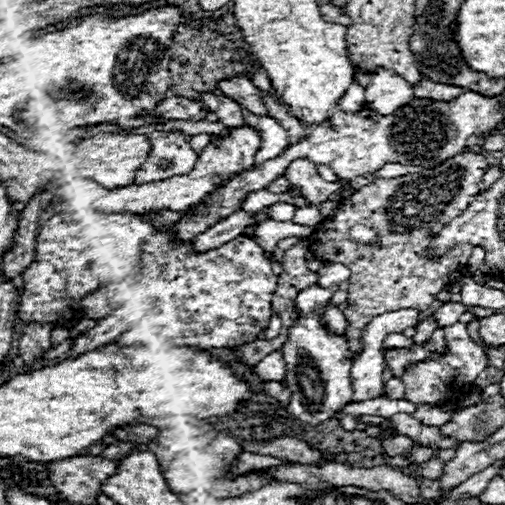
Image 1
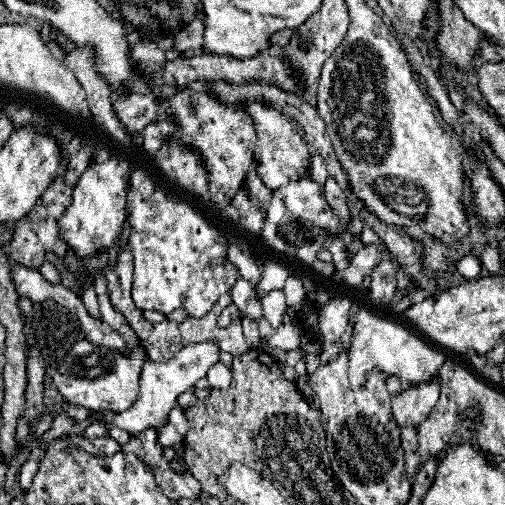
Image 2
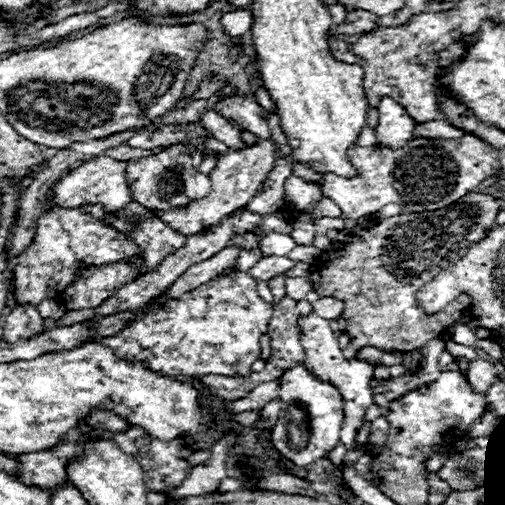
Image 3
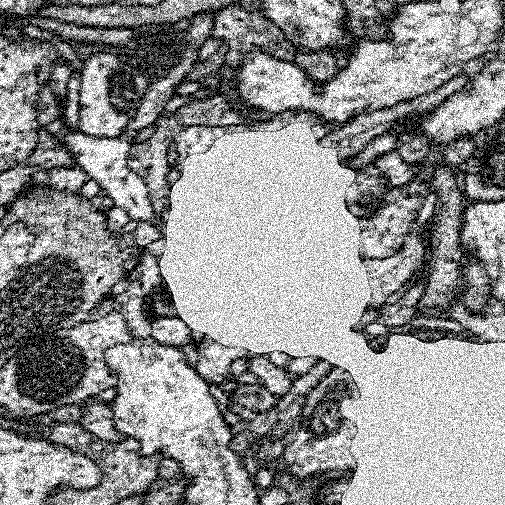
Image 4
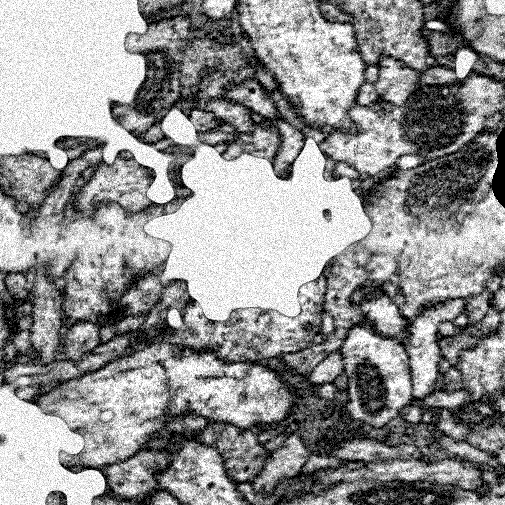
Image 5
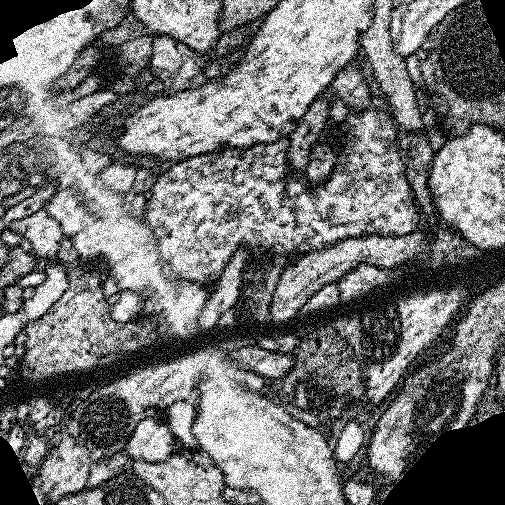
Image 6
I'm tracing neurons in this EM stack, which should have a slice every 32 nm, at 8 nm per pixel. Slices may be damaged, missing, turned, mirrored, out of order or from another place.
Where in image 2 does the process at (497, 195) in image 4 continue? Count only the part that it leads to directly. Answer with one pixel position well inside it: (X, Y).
(192, 38)

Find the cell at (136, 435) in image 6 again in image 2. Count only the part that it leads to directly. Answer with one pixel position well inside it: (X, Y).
(409, 407)

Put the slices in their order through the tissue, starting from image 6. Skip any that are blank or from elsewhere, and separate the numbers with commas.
6, 1, 5, 3, 2, 4

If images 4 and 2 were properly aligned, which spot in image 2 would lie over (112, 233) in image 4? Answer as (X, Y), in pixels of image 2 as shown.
(233, 379)

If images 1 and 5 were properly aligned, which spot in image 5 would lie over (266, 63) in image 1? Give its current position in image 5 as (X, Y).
(275, 68)

